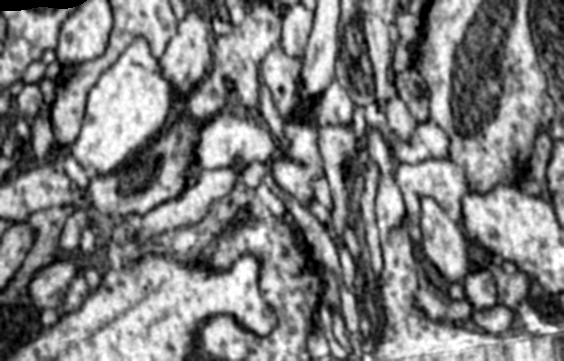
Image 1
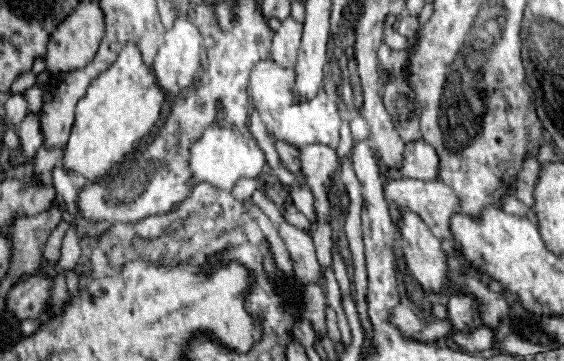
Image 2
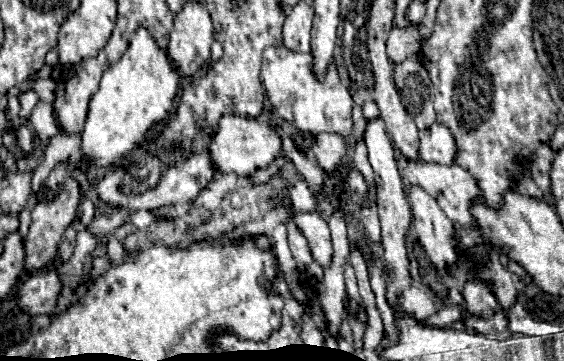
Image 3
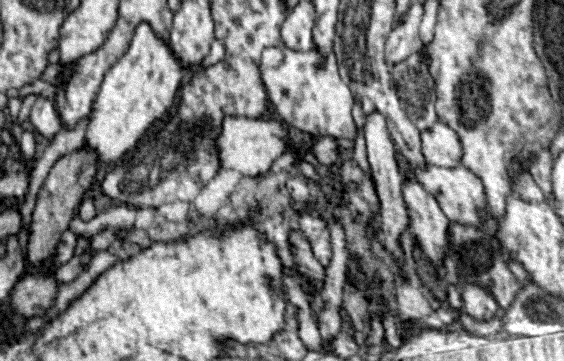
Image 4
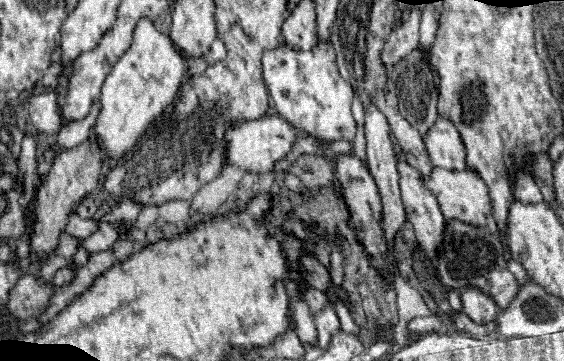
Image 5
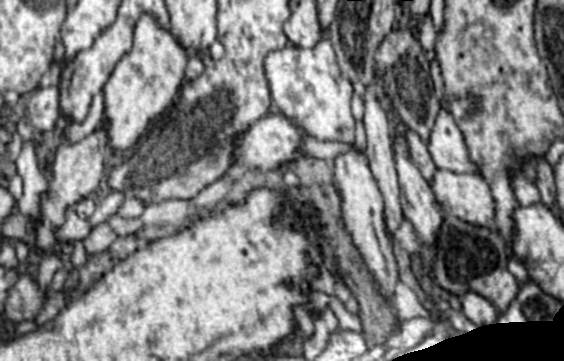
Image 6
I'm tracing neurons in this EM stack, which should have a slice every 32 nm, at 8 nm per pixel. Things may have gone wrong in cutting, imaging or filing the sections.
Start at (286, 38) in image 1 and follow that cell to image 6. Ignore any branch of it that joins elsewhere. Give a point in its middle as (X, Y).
(303, 30)

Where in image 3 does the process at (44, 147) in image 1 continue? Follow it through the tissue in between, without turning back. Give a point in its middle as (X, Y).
(45, 127)

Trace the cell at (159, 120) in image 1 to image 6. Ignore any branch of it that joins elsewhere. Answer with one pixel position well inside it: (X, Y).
(145, 82)

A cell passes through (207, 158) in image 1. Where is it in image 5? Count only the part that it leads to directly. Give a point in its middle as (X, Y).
(254, 146)

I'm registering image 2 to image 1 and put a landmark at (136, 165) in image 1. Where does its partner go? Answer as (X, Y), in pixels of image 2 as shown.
(122, 175)

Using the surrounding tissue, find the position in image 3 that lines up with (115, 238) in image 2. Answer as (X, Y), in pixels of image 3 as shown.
(130, 228)

